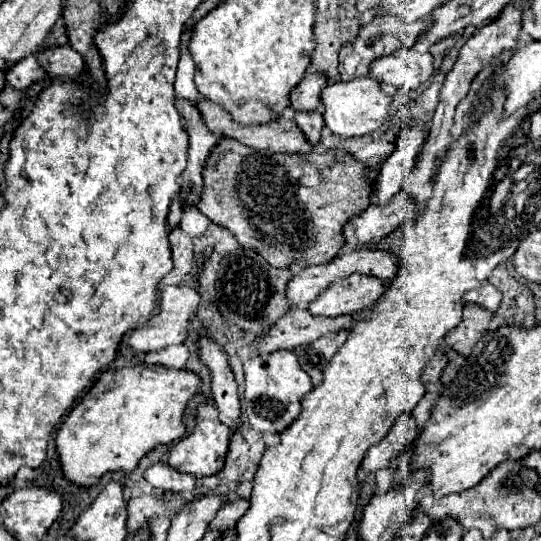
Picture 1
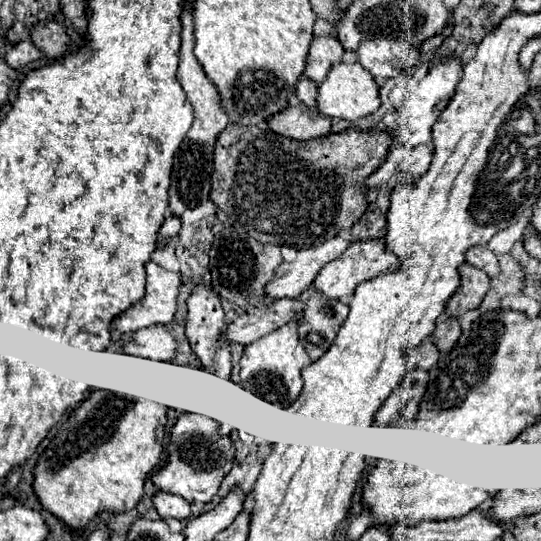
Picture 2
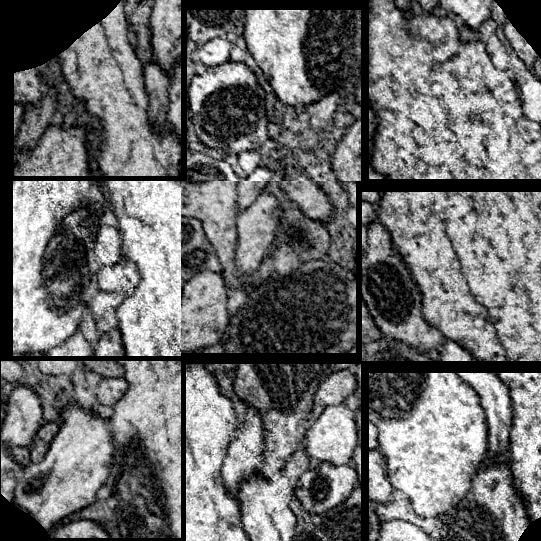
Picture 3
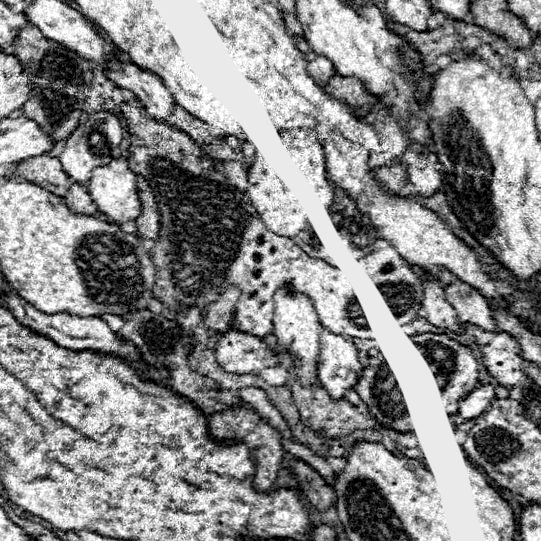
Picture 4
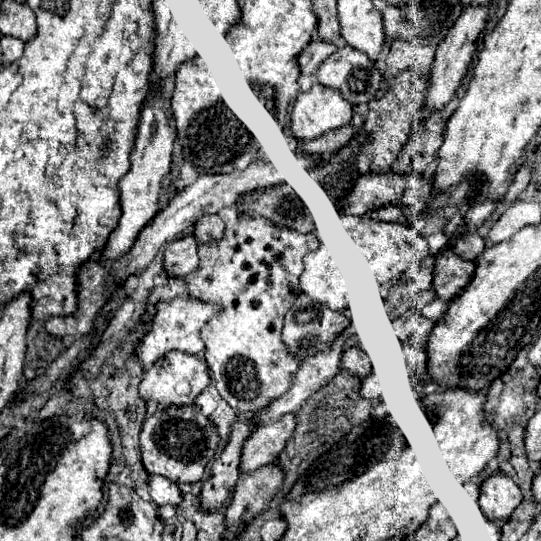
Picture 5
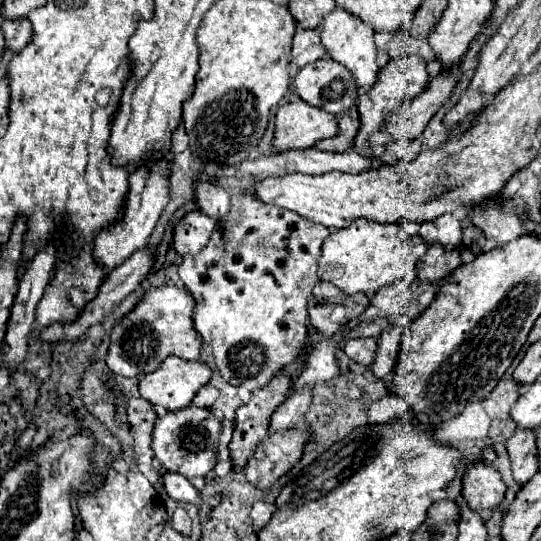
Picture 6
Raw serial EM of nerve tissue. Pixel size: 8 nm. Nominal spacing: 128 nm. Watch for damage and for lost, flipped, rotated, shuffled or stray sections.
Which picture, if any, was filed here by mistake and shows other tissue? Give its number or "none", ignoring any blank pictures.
none

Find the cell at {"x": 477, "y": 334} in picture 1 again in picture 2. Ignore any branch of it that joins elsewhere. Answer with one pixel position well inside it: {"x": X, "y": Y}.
{"x": 475, "y": 284}

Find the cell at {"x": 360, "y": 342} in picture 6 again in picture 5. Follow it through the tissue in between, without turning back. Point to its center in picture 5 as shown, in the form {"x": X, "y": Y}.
{"x": 358, "y": 363}

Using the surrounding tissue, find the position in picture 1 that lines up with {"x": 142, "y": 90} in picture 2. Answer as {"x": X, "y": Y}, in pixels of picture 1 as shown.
{"x": 139, "y": 111}

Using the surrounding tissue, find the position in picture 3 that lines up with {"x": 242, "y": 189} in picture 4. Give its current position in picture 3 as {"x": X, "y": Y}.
{"x": 232, "y": 344}

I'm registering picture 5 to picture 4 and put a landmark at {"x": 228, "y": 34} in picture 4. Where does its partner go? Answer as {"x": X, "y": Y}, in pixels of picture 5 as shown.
{"x": 489, "y": 154}

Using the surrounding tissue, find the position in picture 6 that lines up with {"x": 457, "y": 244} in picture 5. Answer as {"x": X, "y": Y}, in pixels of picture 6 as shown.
{"x": 447, "y": 250}

